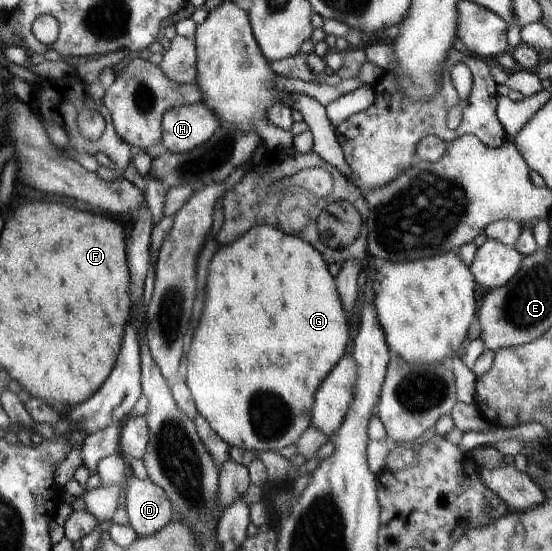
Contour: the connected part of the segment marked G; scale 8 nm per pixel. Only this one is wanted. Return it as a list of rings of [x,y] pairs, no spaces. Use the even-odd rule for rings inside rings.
[[[257,225],[247,229],[247,234],[229,246],[219,245],[207,272],[207,296],[205,308],[195,328],[193,342],[187,352],[187,376],[184,378],[187,388],[191,391],[198,414],[207,419],[219,438],[229,446],[237,448],[277,452],[285,446],[297,444],[300,435],[312,424],[311,409],[317,389],[322,385],[323,379],[333,370],[333,366],[341,360],[345,350],[349,352],[349,326],[347,316],[341,306],[341,300],[335,290],[335,280],[327,270],[328,264],[323,260],[311,244],[298,236],[284,233],[277,226]]]

